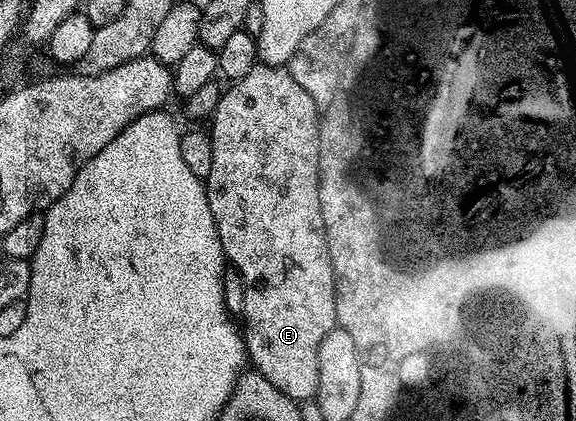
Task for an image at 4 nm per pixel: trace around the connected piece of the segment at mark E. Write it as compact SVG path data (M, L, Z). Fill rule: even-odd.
M257 64L253 68L253 72L249 72L249 76L241 76L234 79L230 83L231 86L222 91L219 95L219 103L215 109L215 113L209 119L209 133L211 135L211 143L213 144L213 168L209 168L209 176L205 179L207 187L207 199L209 200L209 208L213 212L213 220L217 224L217 232L221 236L221 248L223 249L223 257L228 263L235 265L235 270L239 273L239 278L243 281L243 322L241 318L241 333L245 339L245 354L253 365L254 373L260 374L273 386L277 388L286 398L292 400L300 400L299 398L314 399L315 392L319 387L319 346L325 340L325 336L331 330L336 329L335 320L335 273L331 267L329 260L329 252L327 251L327 241L325 240L325 232L323 231L323 221L321 220L321 208L319 207L319 120L321 117L320 107L316 106L313 96L309 96L309 92L305 92L305 88L301 88L301 84L297 84L297 80L293 80L290 69L287 66L265 66Z

